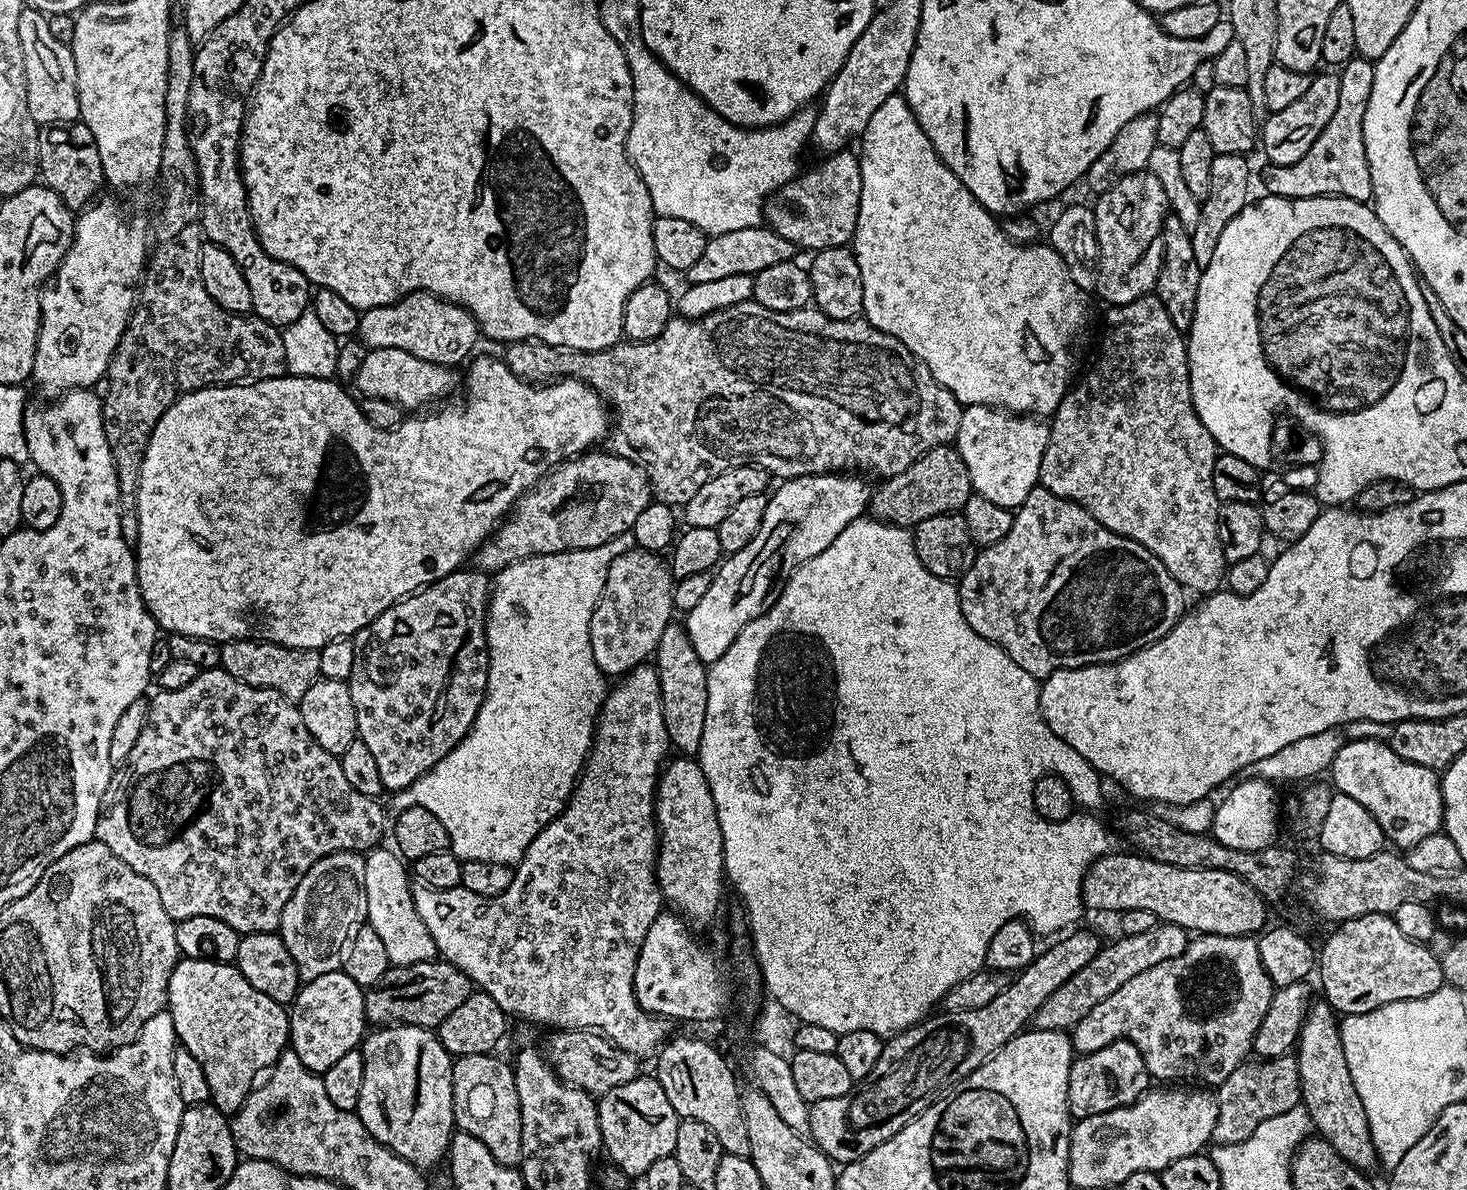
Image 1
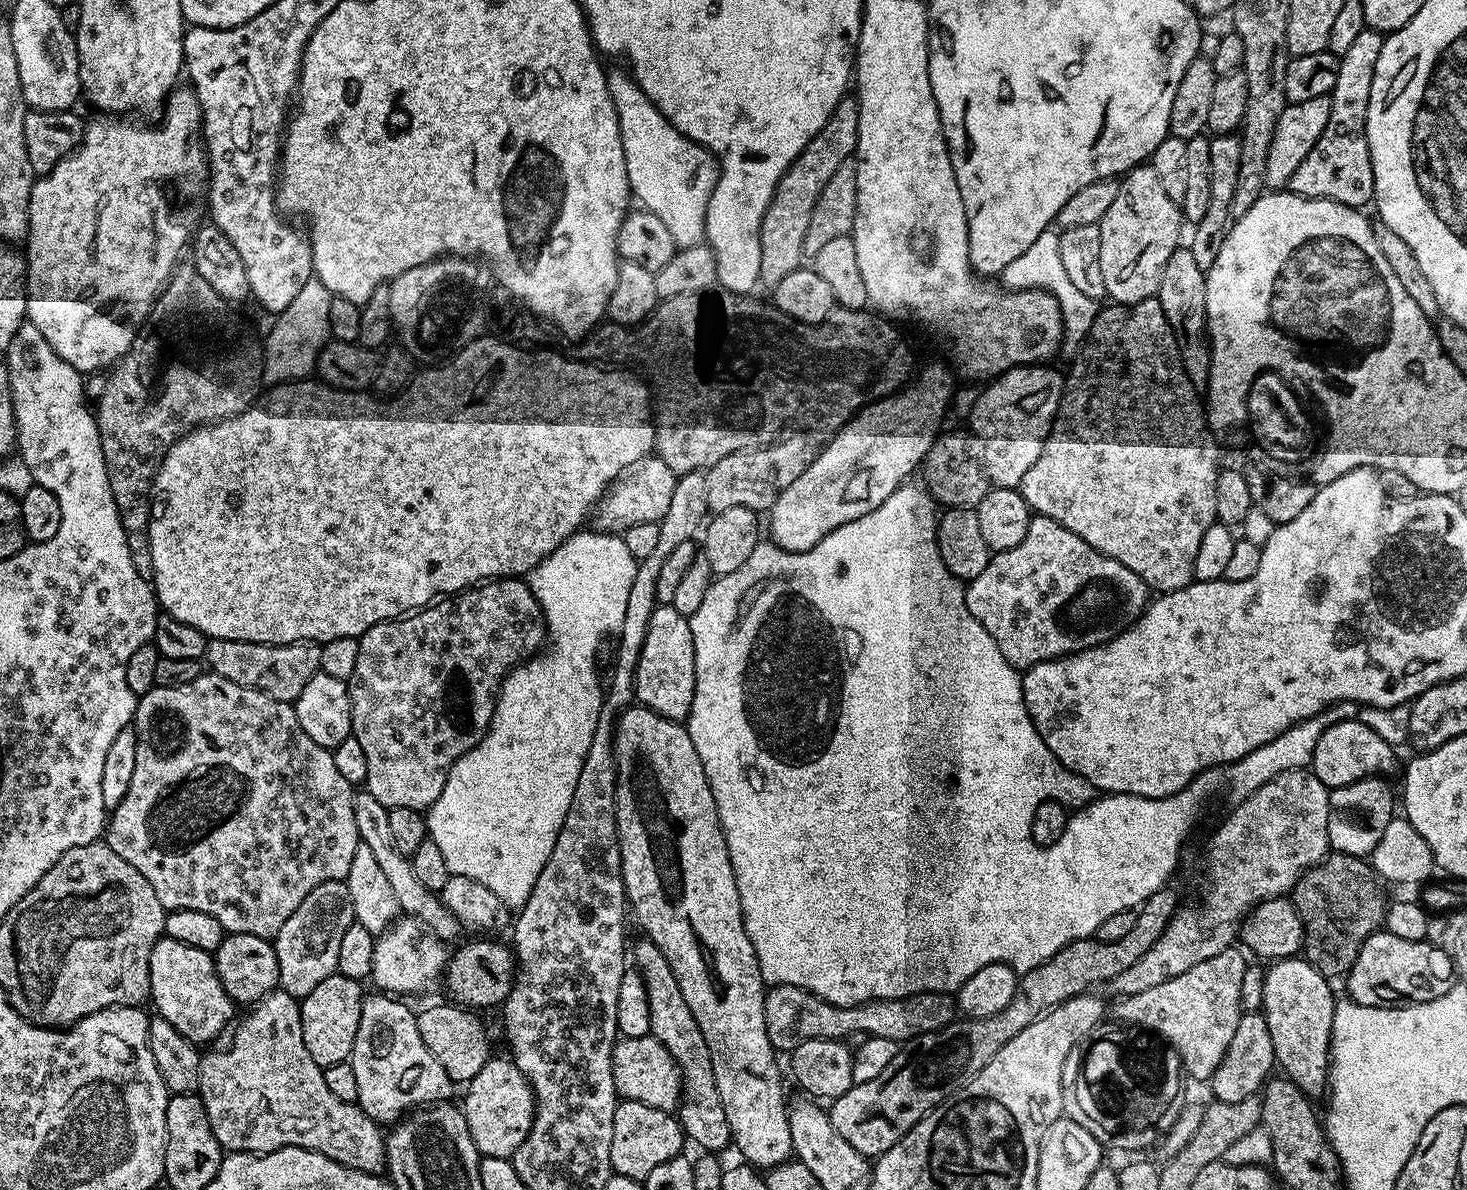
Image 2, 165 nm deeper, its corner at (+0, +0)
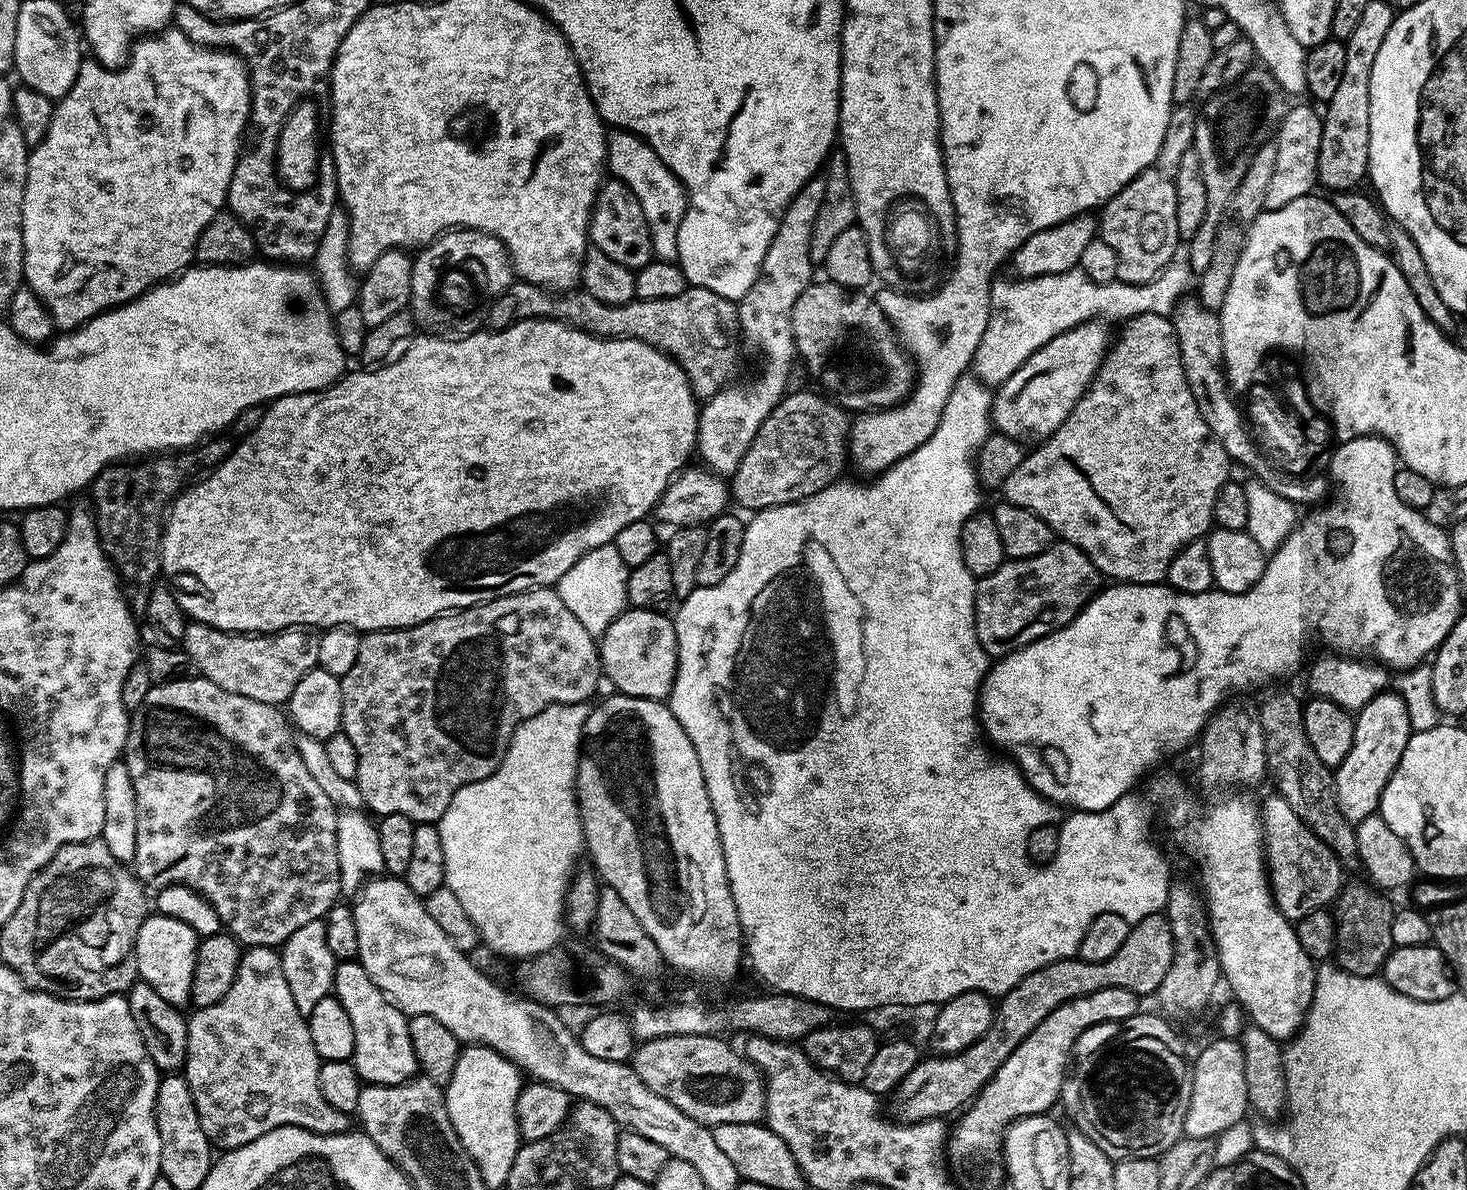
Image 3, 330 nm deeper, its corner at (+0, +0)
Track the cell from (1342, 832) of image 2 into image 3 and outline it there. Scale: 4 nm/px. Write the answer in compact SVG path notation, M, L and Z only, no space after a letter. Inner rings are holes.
M1382 691L1355 713L1352 745L1346 758L1342 758L1334 770L1338 810L1349 824L1355 826L1362 818L1377 815L1382 790L1386 790L1386 782L1390 782L1412 733L1406 702L1399 691Z

